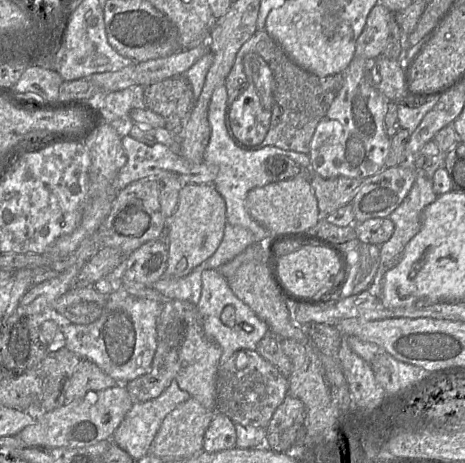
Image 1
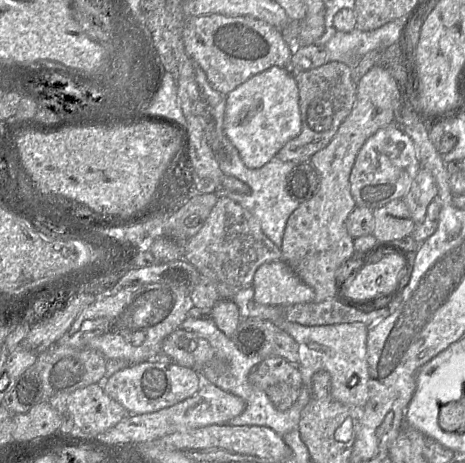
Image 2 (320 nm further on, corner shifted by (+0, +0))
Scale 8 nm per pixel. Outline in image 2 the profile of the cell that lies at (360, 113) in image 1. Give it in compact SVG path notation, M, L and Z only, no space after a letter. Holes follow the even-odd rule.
M397 124L383 127L366 140L356 156L349 178L351 194L357 206L383 207L405 196L420 169L411 138Z

